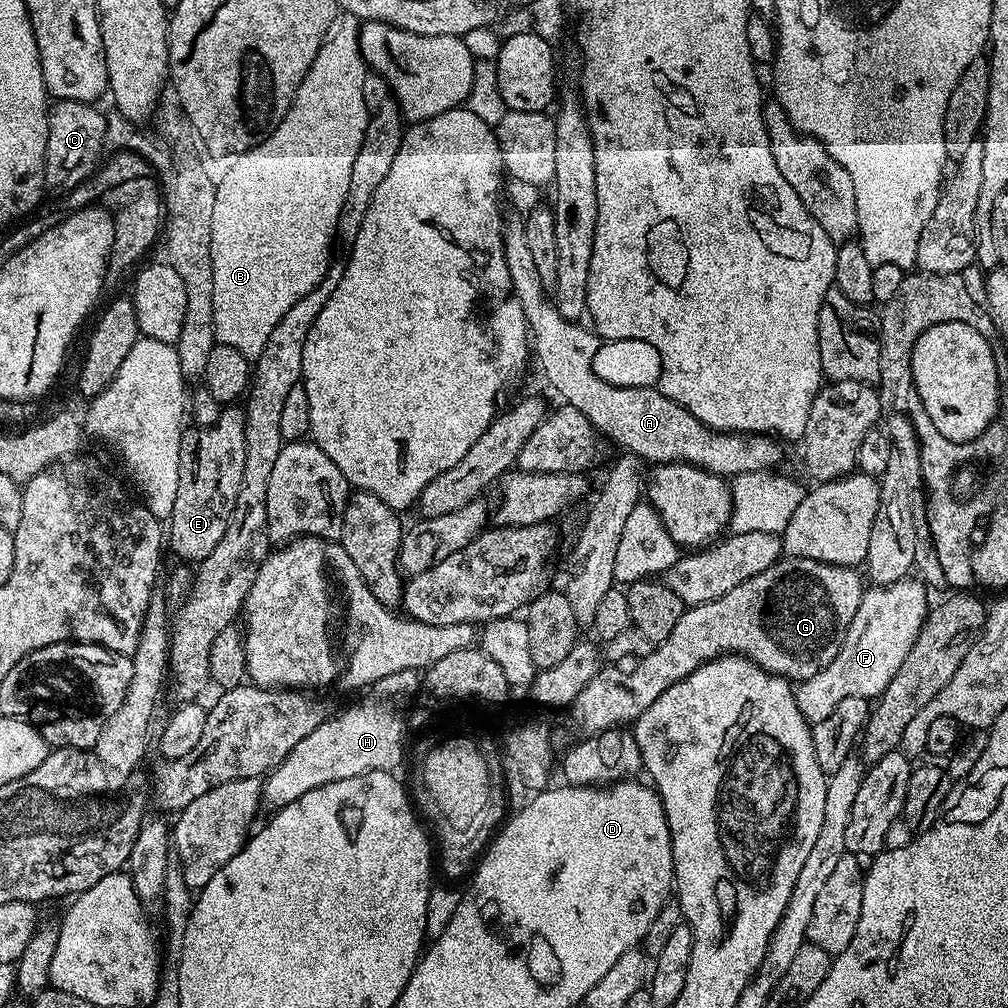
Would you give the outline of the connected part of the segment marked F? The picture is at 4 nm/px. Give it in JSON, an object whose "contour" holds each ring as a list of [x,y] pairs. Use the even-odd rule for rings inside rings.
{"contour":[[[919,578],[865,587],[834,662],[795,689],[798,710],[802,710],[809,724],[822,722],[822,718],[828,717],[830,710],[842,702],[842,698],[871,701],[882,695],[886,686],[890,686],[890,678],[898,674],[898,666],[906,662],[906,654],[910,654],[914,642],[924,629],[924,621],[930,611],[928,595],[929,589]]]}

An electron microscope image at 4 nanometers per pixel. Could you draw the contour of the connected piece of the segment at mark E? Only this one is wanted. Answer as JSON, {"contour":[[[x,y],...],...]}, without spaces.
{"contour":[[[224,406],[219,409],[217,418],[213,424],[201,428],[192,426],[181,435],[180,438],[180,457],[178,458],[178,498],[174,498],[174,510],[170,517],[170,523],[166,528],[166,544],[172,547],[172,552],[176,556],[181,556],[184,560],[193,560],[199,562],[206,559],[210,554],[210,550],[214,550],[214,546],[218,546],[218,542],[222,542],[222,534],[226,534],[228,523],[232,517],[234,510],[234,502],[238,498],[238,486],[242,486],[242,469],[246,466],[246,430],[244,429],[244,409],[240,406]]]}

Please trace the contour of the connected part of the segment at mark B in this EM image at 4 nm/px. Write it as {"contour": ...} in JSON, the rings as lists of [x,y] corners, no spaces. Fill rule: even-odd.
{"contour":[[[344,18],[333,27],[324,45],[318,50],[306,78],[302,78],[302,86],[298,86],[296,97],[292,99],[290,110],[286,118],[270,133],[258,146],[254,146],[249,152],[239,153],[231,161],[232,164],[216,183],[216,201],[214,202],[214,222],[210,230],[210,258],[214,266],[214,326],[216,327],[217,341],[226,346],[234,346],[238,354],[242,354],[249,362],[255,362],[262,354],[262,346],[266,346],[266,338],[270,338],[270,330],[282,322],[282,314],[298,302],[298,298],[306,298],[318,282],[328,272],[328,265],[333,259],[332,244],[336,240],[336,227],[338,226],[338,214],[342,210],[342,202],[346,202],[346,190],[350,186],[350,170],[354,170],[354,158],[362,146],[362,138],[366,134],[369,111],[366,102],[362,98],[362,82],[366,71],[366,62],[360,53],[360,34],[355,19]]]}

